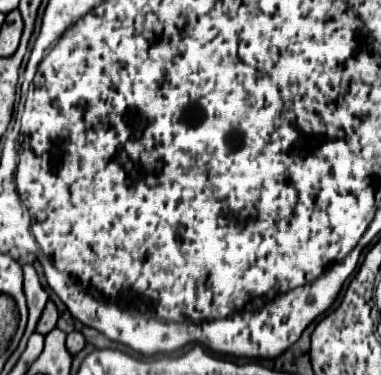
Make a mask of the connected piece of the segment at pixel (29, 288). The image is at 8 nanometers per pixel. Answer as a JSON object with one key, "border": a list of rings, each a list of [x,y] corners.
{"border":[[[24,265],[24,293],[26,293],[26,301],[28,301],[28,311],[30,311],[30,319],[28,319],[28,327],[26,327],[26,337],[34,333],[36,323],[42,315],[42,309],[48,301],[48,293],[42,289],[40,281],[38,281],[38,273],[32,265]]]}

